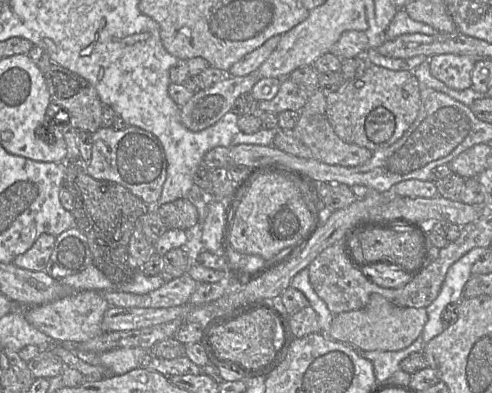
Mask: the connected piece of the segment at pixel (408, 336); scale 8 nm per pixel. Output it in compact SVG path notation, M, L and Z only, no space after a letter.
M372 294L365 307L334 314L329 336L356 350L398 351L410 346L422 334L427 320L424 307L397 306L379 294Z

